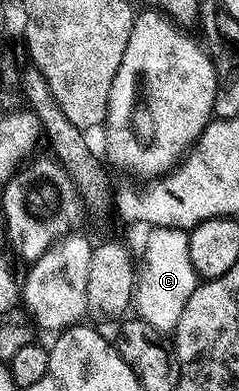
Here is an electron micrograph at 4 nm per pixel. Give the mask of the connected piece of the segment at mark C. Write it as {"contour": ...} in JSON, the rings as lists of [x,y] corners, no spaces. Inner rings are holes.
{"contour":[[[152,228],[150,230],[151,233],[147,237],[147,242],[143,245],[143,261],[141,257],[141,264],[137,269],[137,280],[135,282],[135,293],[133,296],[133,309],[136,313],[138,320],[144,321],[145,323],[149,323],[153,326],[154,329],[158,329],[160,331],[171,331],[174,330],[175,324],[177,323],[177,319],[181,319],[181,311],[185,311],[185,303],[189,299],[189,295],[193,295],[193,291],[195,290],[195,286],[197,284],[197,274],[195,272],[195,268],[193,267],[193,263],[189,257],[189,236],[182,229],[157,229]]]}

